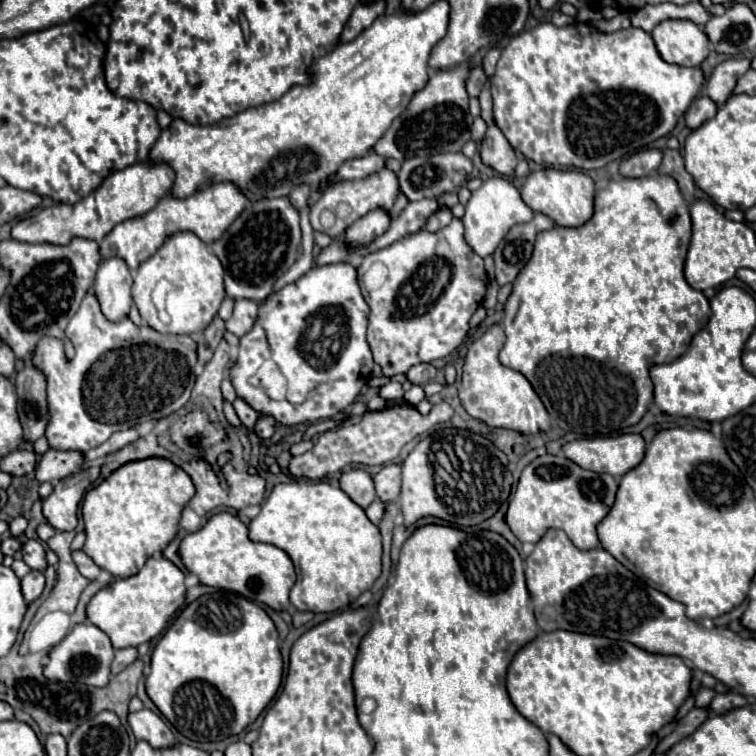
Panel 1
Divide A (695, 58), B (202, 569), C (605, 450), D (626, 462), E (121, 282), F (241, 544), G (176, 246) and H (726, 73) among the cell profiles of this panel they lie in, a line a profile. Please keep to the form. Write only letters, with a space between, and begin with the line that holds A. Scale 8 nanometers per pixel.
A
B F
C D
E
G
H

